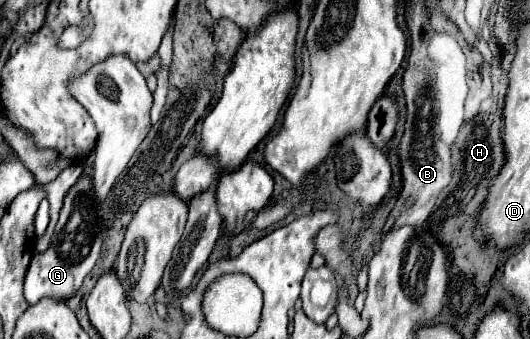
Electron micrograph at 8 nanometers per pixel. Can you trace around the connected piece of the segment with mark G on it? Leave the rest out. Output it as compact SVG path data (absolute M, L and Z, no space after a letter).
M83 171L79 181L69 189L65 197L51 249L47 249L45 253L37 253L29 265L25 277L25 299L33 305L41 297L59 297L59 299L71 297L81 287L81 281L99 259L101 241L103 241L101 231L103 231L101 207L93 191L91 177Z

